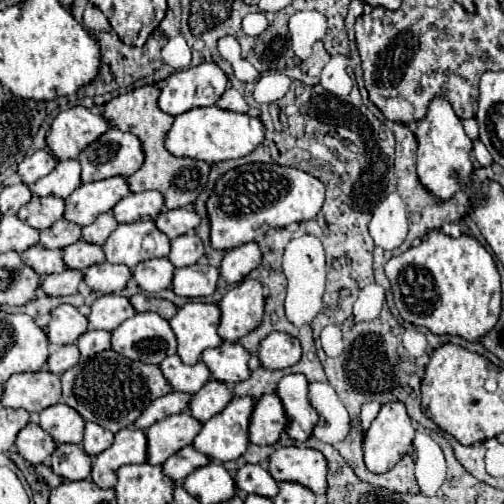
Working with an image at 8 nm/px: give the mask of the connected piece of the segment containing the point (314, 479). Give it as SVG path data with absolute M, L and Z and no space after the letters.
M278 447L270 455L268 473L274 481L294 481L314 493L326 491L326 461L324 455L308 447Z

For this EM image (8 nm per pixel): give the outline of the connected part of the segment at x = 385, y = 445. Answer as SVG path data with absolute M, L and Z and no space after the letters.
M402 403L382 405L378 417L364 433L364 463L372 473L386 473L410 449L414 427Z

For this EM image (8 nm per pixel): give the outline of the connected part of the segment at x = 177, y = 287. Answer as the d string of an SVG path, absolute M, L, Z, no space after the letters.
M194 263L174 271L172 291L182 297L206 297L212 295L218 283L218 269L208 263Z

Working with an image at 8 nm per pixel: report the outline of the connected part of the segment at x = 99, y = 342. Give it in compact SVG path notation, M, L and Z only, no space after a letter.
M88 329L84 335L78 337L76 347L80 349L82 357L90 357L90 355L96 355L100 351L106 351L110 347L110 333Z

